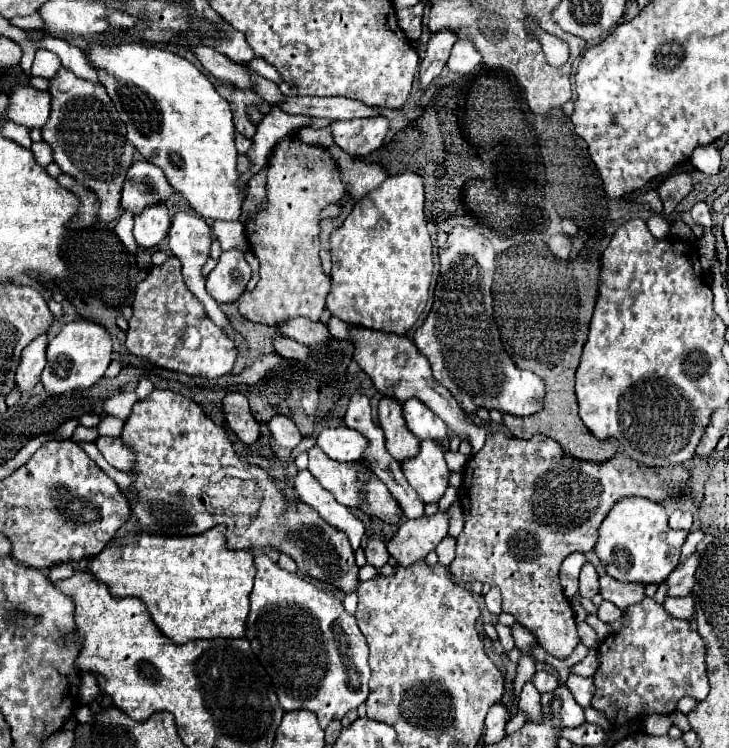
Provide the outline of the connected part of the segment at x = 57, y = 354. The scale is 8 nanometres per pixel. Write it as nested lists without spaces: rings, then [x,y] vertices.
[[[78,319],[66,323],[62,331],[48,343],[46,367],[42,371],[42,385],[46,391],[56,395],[72,389],[88,389],[104,377],[110,361],[112,361],[112,339],[102,325],[90,319]]]

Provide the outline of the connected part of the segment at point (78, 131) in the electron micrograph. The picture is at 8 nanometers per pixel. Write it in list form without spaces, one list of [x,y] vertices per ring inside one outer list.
[[[60,67],[56,77],[50,79],[48,85],[48,93],[52,95],[52,111],[50,111],[50,119],[48,125],[44,125],[42,135],[46,131],[46,143],[52,145],[54,151],[54,163],[60,167],[62,173],[74,177],[80,185],[84,185],[86,189],[90,189],[98,201],[100,201],[100,209],[98,209],[98,223],[110,223],[118,219],[118,211],[120,211],[120,193],[122,193],[122,185],[126,179],[126,173],[134,161],[134,147],[132,143],[126,139],[126,127],[114,107],[114,103],[110,101],[110,97],[106,95],[104,87],[100,83],[76,77],[70,69]]]

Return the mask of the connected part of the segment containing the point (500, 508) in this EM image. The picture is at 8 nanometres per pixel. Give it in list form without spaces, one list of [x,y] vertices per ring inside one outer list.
[[[494,431],[488,435],[488,441],[484,443],[484,447],[474,455],[470,457],[470,461],[466,463],[466,469],[464,469],[464,481],[458,489],[458,499],[462,503],[462,511],[464,511],[464,531],[458,535],[456,539],[456,559],[452,561],[450,565],[450,573],[460,581],[460,583],[472,583],[472,581],[480,581],[480,583],[488,583],[492,587],[498,587],[502,591],[502,611],[504,613],[512,613],[516,617],[518,623],[522,623],[524,627],[528,627],[530,631],[534,631],[536,639],[538,639],[538,645],[542,649],[546,649],[550,655],[554,657],[568,657],[574,647],[580,643],[578,639],[578,633],[576,633],[576,621],[574,621],[574,613],[572,613],[572,607],[562,591],[562,585],[558,581],[558,571],[560,571],[560,565],[562,561],[574,553],[574,551],[580,551],[580,553],[588,553],[594,549],[596,541],[598,541],[598,529],[600,529],[600,523],[604,521],[604,517],[608,515],[608,511],[612,509],[612,505],[616,501],[620,501],[620,497],[646,497],[646,499],[652,499],[654,503],[660,503],[664,507],[670,509],[668,505],[668,497],[672,497],[672,493],[680,493],[680,489],[690,489],[688,487],[688,479],[690,479],[690,471],[684,469],[682,465],[668,465],[668,467],[648,467],[648,465],[640,465],[638,461],[632,461],[626,453],[616,453],[614,459],[606,461],[606,463],[588,463],[588,461],[580,461],[580,459],[574,459],[570,455],[566,455],[560,445],[550,439],[550,437],[544,437],[544,435],[534,435],[530,441],[524,441],[524,439],[516,439],[516,437],[510,437],[510,435],[504,435],[500,431]]]

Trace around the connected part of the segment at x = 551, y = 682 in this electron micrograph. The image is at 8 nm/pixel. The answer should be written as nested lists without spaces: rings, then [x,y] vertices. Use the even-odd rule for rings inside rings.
[[[536,671],[532,677],[532,683],[540,693],[552,693],[558,687],[558,679],[546,671]]]

